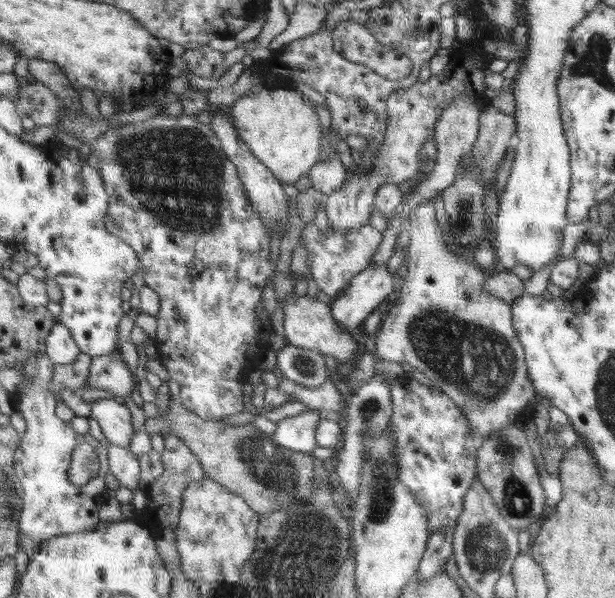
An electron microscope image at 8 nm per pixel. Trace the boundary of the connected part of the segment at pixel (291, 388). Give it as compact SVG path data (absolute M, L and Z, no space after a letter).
M282 377L276 387L290 395L293 400L304 404L308 409L340 411L348 407L340 390L330 380L323 382L320 386L309 388Z

